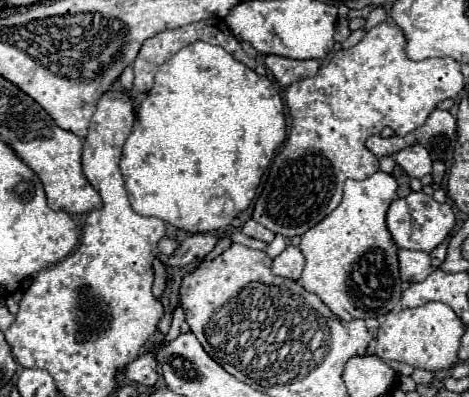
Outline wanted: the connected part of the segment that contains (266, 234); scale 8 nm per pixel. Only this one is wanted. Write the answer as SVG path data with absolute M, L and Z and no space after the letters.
M247 220L241 230L243 230L243 234L247 234L251 238L257 238L257 240L263 240L263 242L271 242L275 238L275 234L271 230L267 230L265 226L261 226L255 220Z

